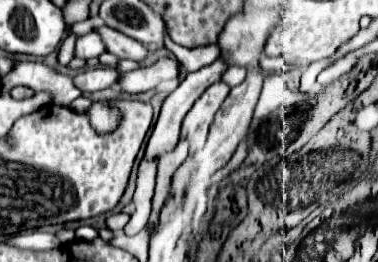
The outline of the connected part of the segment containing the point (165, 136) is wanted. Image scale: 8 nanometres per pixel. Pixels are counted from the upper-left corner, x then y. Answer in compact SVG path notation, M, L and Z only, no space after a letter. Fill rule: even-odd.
M217 58L213 64L203 66L203 68L195 70L195 72L189 72L189 74L185 76L185 80L165 98L163 108L161 108L161 114L159 114L159 118L157 118L157 124L155 124L153 134L151 134L151 138L149 138L149 144L147 144L147 156L149 156L149 158L159 158L161 154L165 154L165 152L169 152L169 150L173 150L173 148L177 146L183 116L187 114L187 110L191 108L191 104L195 102L195 98L199 98L201 92L203 92L207 86L211 86L211 84L215 84L215 82L221 80L221 74L223 74L225 70L227 70L227 64Z

